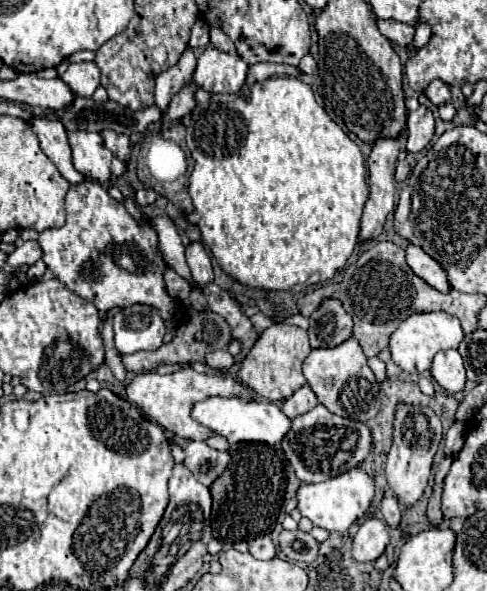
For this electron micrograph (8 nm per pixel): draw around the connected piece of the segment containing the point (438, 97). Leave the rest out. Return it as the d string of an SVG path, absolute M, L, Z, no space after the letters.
M440 79L430 81L430 85L426 87L424 95L426 95L434 105L440 105L440 103L450 101L450 89L448 89L448 85L446 85L446 83L442 83Z

